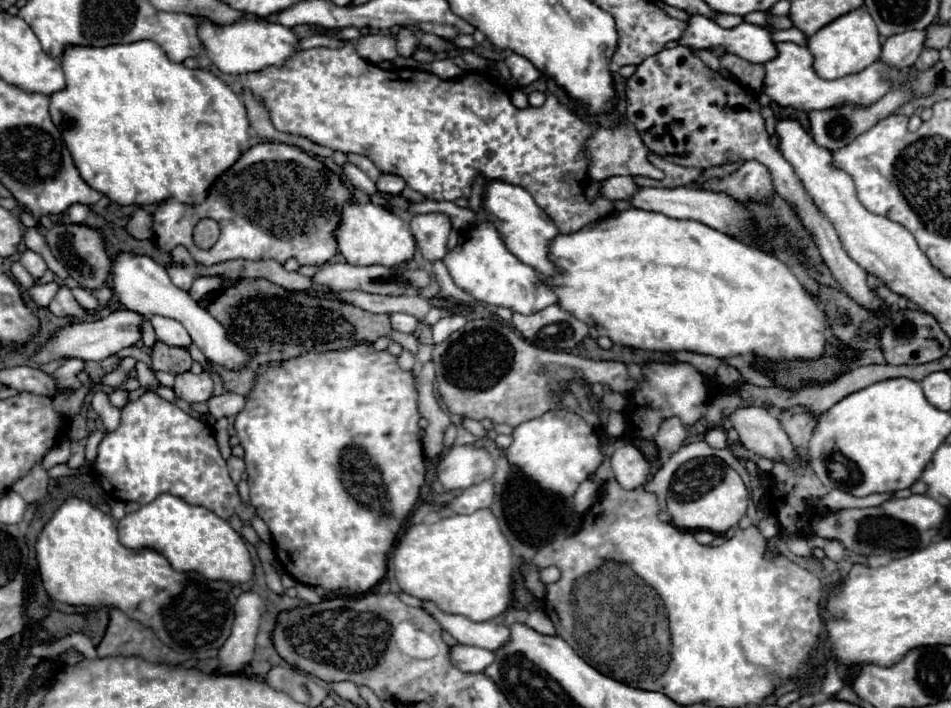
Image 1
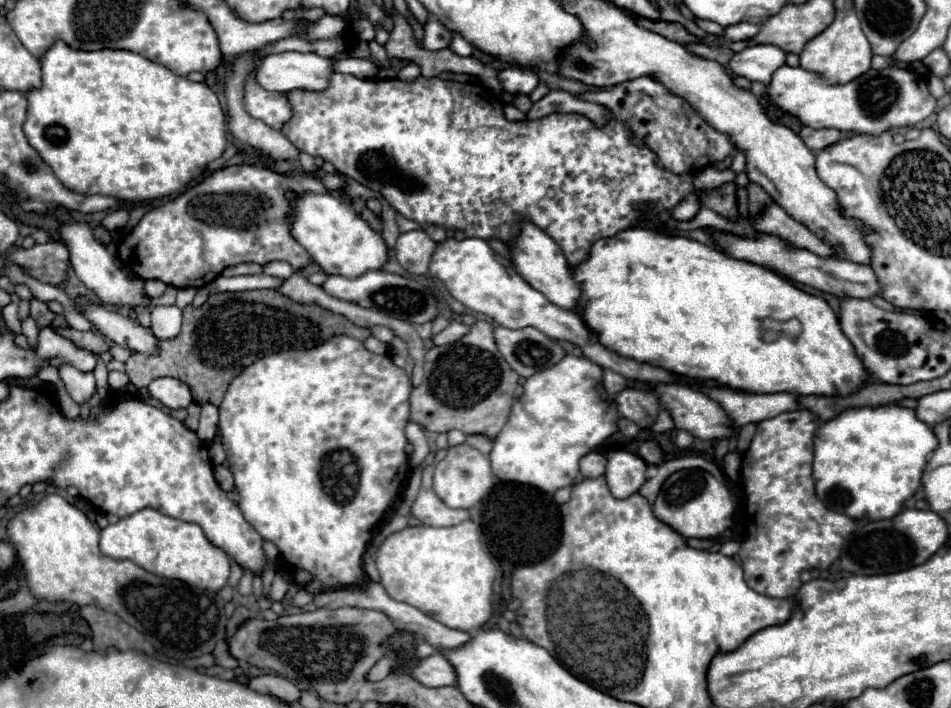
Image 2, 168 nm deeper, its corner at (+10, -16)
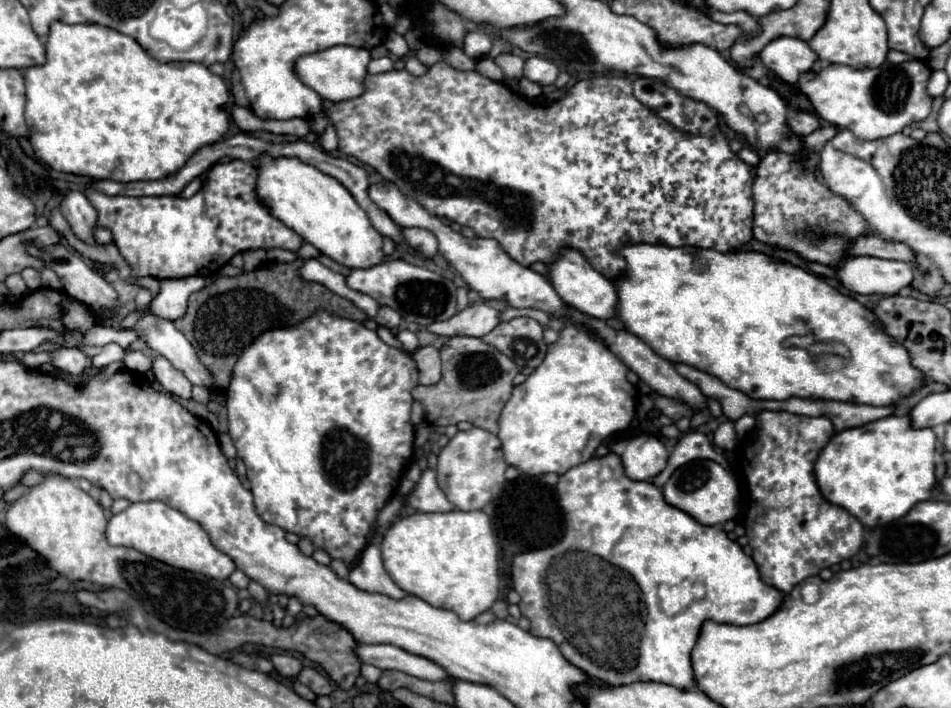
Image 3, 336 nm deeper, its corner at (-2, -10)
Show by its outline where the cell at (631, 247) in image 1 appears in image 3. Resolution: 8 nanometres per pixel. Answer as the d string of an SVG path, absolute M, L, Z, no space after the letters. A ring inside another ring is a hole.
M628 244L620 248L620 256L626 258L626 272L612 282L592 270L576 250L562 250L560 258L548 266L548 280L568 306L588 316L602 320L614 318L618 304L618 318L626 324L626 330L642 338L658 356L670 362L684 362L716 376L726 386L736 388L754 400L788 400L798 396L810 400L854 400L854 404L892 406L928 382L924 372L912 366L910 352L886 334L880 318L870 308L788 262L768 258L760 252L720 254L716 250L692 246L672 248L664 244ZM804 334L812 334L818 342L842 342L850 350L852 360L848 364L840 356L814 360L802 348L784 346L786 338Z

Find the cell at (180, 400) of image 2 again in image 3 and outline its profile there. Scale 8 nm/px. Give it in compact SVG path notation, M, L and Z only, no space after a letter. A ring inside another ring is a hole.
M156 356L152 360L152 372L166 392L170 392L174 396L180 396L180 398L190 398L192 384L164 356Z

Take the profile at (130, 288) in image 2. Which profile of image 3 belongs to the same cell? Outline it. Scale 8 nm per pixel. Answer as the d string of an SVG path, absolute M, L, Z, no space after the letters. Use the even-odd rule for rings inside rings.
M72 190L64 196L62 204L60 204L60 210L64 214L64 218L68 220L68 224L72 226L74 234L88 242L88 244L94 244L94 238L92 238L92 228L96 226L96 210L94 206L88 202L88 198L78 192L78 190Z

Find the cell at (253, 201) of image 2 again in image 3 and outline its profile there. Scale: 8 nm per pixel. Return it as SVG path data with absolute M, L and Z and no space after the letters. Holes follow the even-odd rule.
M230 160L230 162L218 162L210 168L202 188L190 196L142 196L142 198L130 198L130 196L108 196L100 192L96 186L86 186L84 194L90 200L90 204L98 212L96 226L108 228L112 232L114 244L118 246L122 258L132 270L132 278L152 276L152 278L186 278L194 274L212 276L218 268L228 264L228 260L234 254L240 254L244 250L252 248L284 248L296 252L302 244L302 238L284 226L280 220L276 220L268 208L264 208L254 194L254 182L256 182L256 168L250 162L244 160Z

